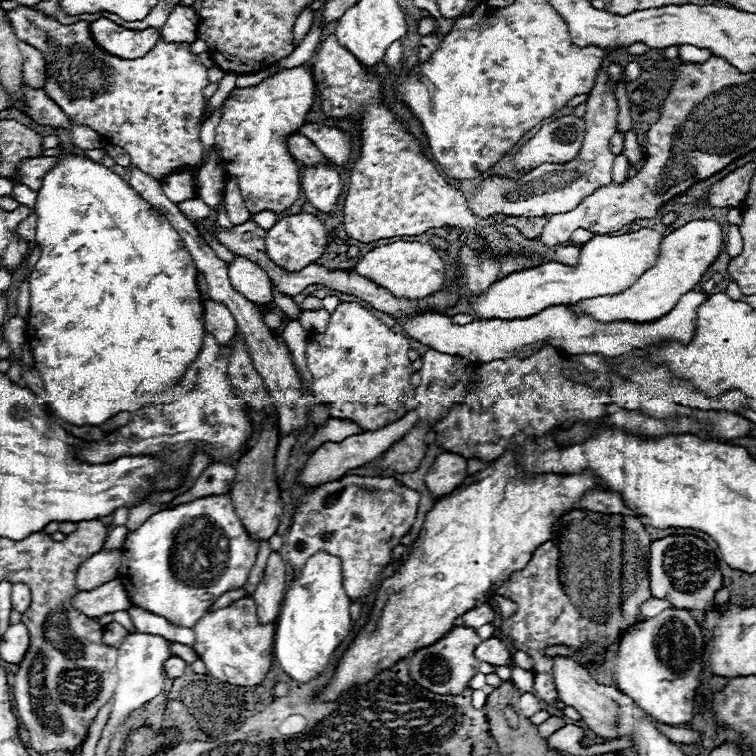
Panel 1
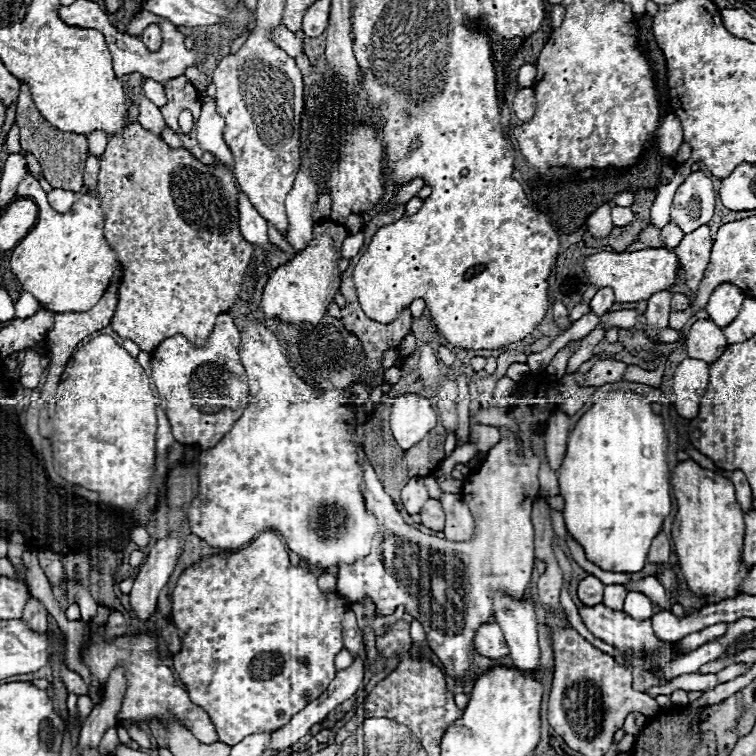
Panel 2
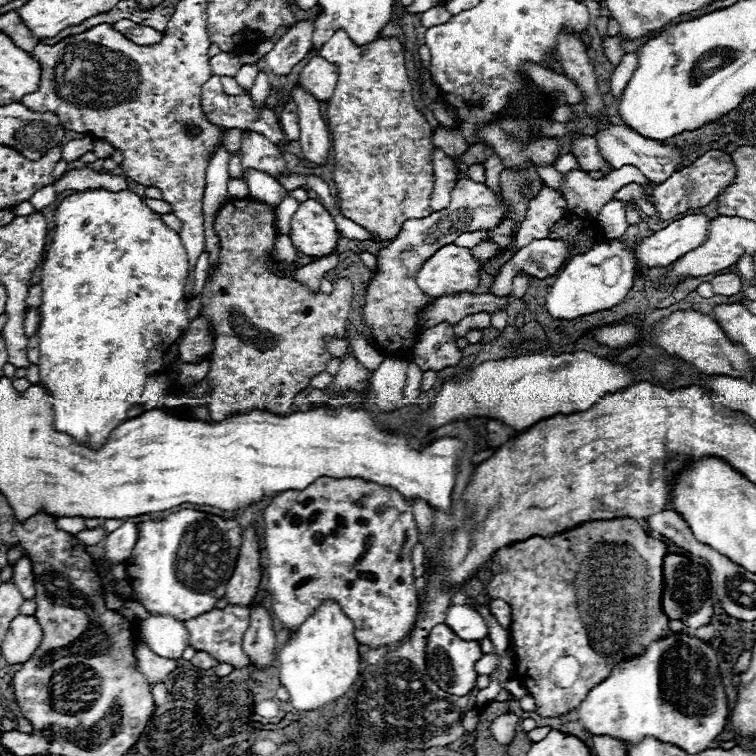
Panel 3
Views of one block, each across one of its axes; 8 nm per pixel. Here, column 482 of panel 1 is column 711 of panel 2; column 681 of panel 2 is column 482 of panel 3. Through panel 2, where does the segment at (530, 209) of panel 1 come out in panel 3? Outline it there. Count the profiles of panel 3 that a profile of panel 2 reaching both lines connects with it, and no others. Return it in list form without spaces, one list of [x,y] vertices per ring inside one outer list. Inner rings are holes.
[[[462,178],[452,190],[452,200],[448,208],[432,212],[430,216],[420,220],[404,222],[400,234],[378,252],[378,270],[366,290],[366,304],[362,310],[364,324],[380,352],[389,357],[408,360],[410,347],[402,346],[402,341],[414,342],[418,334],[422,334],[418,314],[428,302],[434,300],[432,296],[424,294],[416,284],[416,274],[424,266],[424,260],[428,260],[428,256],[432,256],[432,252],[440,250],[444,244],[452,244],[462,232],[480,228],[494,230],[506,218],[504,212],[504,200],[494,198],[494,194],[484,184]]]

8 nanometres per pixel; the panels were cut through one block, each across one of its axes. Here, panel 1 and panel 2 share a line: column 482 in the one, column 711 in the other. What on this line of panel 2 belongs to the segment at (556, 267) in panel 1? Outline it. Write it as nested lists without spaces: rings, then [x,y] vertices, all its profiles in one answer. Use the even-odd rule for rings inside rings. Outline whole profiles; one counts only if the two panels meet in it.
[[[720,284],[714,288],[706,304],[706,312],[718,326],[728,326],[736,318],[744,298],[744,292],[740,292],[740,288],[736,288],[734,284]]]

